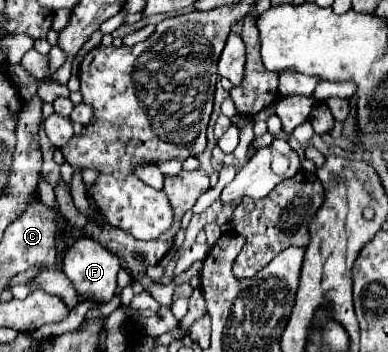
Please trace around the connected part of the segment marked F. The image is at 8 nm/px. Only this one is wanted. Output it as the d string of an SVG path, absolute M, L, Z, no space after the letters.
M78 237L64 257L64 273L76 291L92 293L102 301L114 297L118 269L118 257L90 237Z

